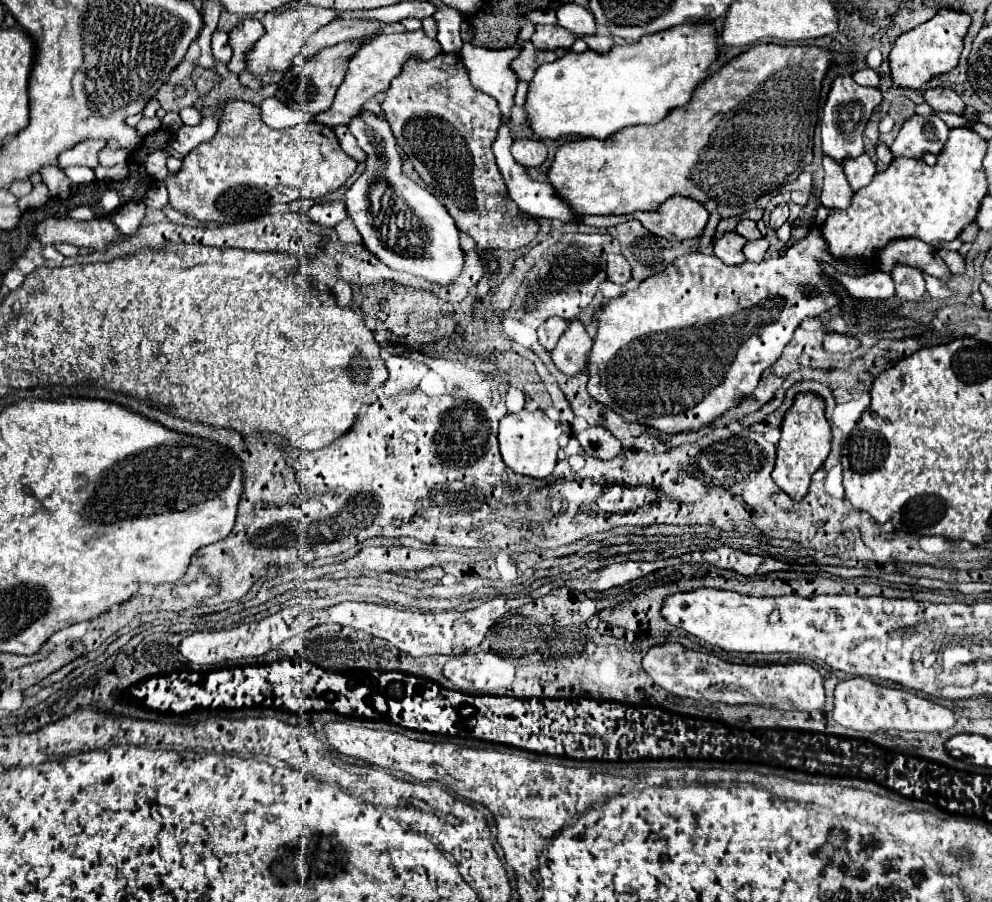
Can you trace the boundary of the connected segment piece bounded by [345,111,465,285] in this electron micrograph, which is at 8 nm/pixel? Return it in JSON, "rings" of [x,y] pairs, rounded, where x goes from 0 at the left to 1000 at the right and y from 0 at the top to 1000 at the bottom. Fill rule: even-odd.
{"rings":[[[364,123],[352,134],[352,145],[370,170],[366,194],[348,214],[350,236],[366,263],[366,272],[390,296],[428,307],[436,314],[455,314],[467,296],[463,254],[449,227],[406,190],[406,172],[388,130]]]}

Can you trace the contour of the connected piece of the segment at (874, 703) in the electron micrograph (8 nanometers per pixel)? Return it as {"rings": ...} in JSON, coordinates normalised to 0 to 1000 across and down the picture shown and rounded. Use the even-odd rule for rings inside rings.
{"rings":[[[862,751],[856,755],[848,755],[842,762],[842,786],[840,786],[840,797],[856,808],[864,810],[896,810],[896,808],[906,808],[906,810],[953,810],[961,806],[963,793],[959,786],[941,779],[934,773],[928,773],[920,766],[914,764],[900,764],[900,762],[890,762],[882,759],[876,753]]]}

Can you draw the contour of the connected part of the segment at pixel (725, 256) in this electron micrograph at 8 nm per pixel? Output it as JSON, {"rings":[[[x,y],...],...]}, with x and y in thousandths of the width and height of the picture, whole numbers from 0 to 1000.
{"rings":[[[737,256],[737,258],[729,258],[723,267],[721,267],[721,283],[731,292],[731,294],[747,294],[753,289],[749,274],[753,272],[751,263],[747,263],[745,258]]]}

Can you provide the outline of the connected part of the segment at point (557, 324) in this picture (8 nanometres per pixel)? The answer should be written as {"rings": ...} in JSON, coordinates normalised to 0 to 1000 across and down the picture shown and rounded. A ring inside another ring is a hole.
{"rings":[[[553,351],[543,365],[543,380],[551,387],[551,389],[557,389],[559,382],[561,382],[561,376],[572,367],[572,356],[566,354],[566,351]]]}

